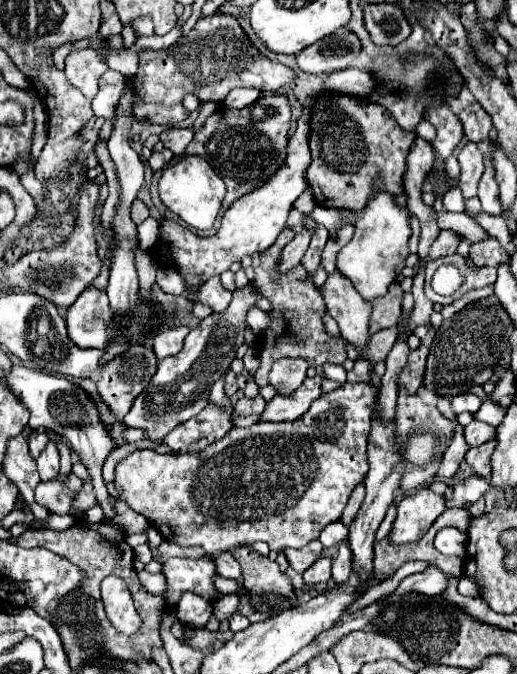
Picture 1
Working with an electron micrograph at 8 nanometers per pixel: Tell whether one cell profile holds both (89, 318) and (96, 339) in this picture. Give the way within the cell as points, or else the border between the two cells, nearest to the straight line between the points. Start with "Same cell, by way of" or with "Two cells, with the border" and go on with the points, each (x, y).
Same cell, by way of (96, 329)

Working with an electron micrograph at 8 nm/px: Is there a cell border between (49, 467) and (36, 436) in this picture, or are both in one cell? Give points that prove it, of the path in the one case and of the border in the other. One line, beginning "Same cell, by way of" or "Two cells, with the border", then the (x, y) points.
Two cells, with the border (36, 460), (39, 458), (39, 455), (48, 447), (50, 441)

